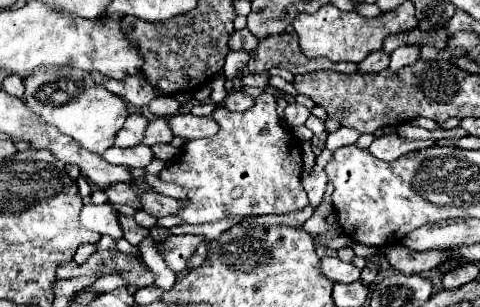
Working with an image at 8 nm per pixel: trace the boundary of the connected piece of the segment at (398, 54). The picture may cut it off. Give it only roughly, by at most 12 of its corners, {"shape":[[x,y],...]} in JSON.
{"shape":[[404,45],[390,55],[390,69],[396,73],[418,61],[420,49]]}

